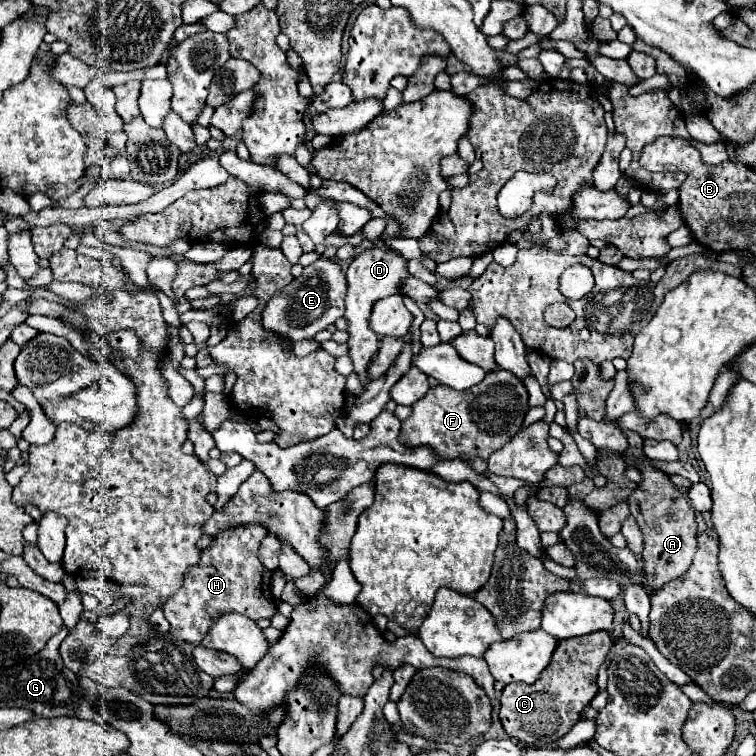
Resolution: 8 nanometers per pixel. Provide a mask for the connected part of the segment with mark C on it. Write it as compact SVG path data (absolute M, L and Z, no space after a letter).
M593 632L591 636L579 636L579 640L559 640L551 664L535 684L507 684L501 692L499 718L505 732L511 738L559 738L567 734L597 694L597 670L613 644L611 632Z

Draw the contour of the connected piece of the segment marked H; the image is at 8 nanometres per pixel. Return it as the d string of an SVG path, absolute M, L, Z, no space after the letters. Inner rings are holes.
M257 524L237 526L217 534L213 544L203 550L199 564L187 570L181 590L163 606L171 634L177 640L199 646L215 618L223 616L223 612L237 612L251 620L271 618L277 612L275 598L271 596L271 572L263 568L257 556L263 536L267 536L267 530Z

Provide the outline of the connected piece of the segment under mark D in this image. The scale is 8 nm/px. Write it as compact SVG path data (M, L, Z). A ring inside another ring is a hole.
M373 240L373 246L363 250L357 258L353 258L351 266L347 268L347 282L349 282L349 290L347 290L347 298L345 298L345 318L349 322L347 332L351 334L349 344L349 356L353 360L355 372L359 374L361 382L365 384L367 380L367 364L373 360L373 356L379 350L379 336L375 332L371 332L369 328L369 314L371 314L371 306L373 302L397 294L399 292L399 284L403 284L403 280L409 276L407 272L407 260L403 258L401 252L393 250L391 246L387 246L385 240Z

